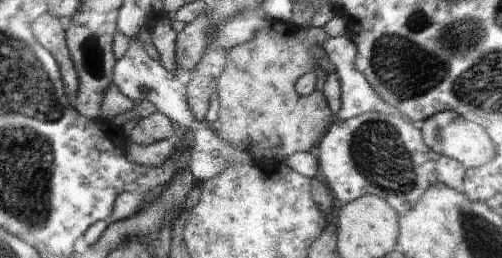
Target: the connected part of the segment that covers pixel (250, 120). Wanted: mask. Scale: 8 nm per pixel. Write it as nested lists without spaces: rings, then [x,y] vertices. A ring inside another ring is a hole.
[[[273,20],[268,30],[255,33],[255,37],[251,37],[247,43],[235,45],[229,50],[225,57],[225,69],[217,77],[218,119],[210,125],[220,140],[233,145],[244,142],[246,146],[269,149],[289,160],[294,153],[309,152],[323,138],[335,120],[335,115],[329,110],[323,93],[327,73],[317,65],[311,51],[314,45],[322,47],[329,35],[323,27],[308,28],[307,34],[301,35],[304,32],[306,31],[292,22]],[[309,72],[317,74],[317,86],[311,95],[303,97],[297,93],[295,83]]]

